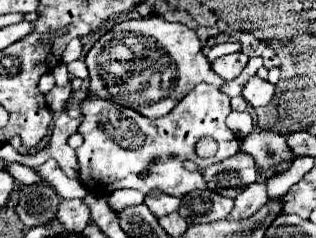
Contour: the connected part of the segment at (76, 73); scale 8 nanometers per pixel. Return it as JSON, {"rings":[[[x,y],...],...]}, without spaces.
{"rings":[[[82,59],[68,63],[68,71],[70,71],[72,77],[78,77],[78,79],[86,79],[88,77],[88,67],[86,67],[86,63]]]}

